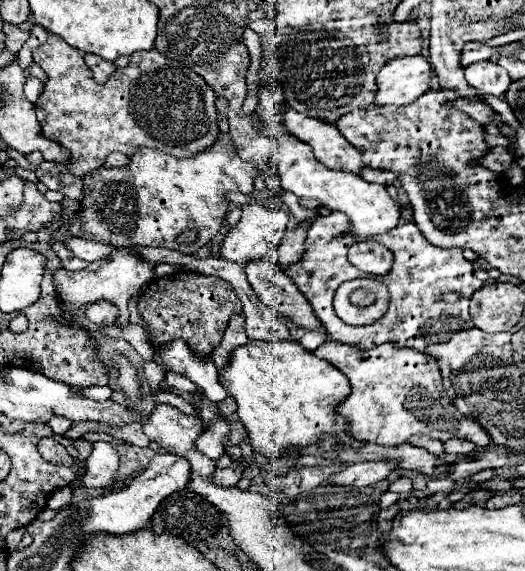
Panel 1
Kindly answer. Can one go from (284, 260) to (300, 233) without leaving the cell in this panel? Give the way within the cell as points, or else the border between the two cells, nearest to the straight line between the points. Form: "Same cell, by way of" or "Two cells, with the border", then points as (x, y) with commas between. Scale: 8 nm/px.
Same cell, by way of (296, 247)

